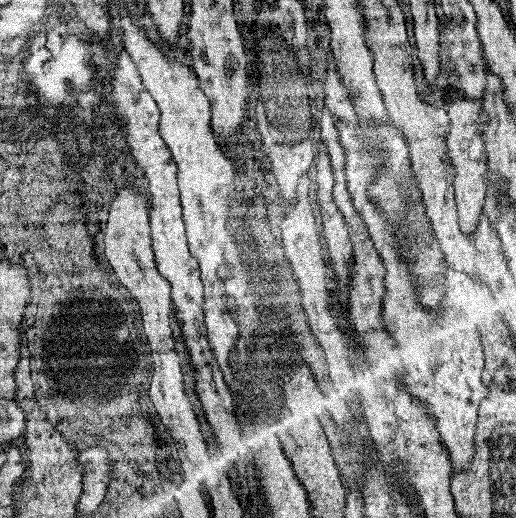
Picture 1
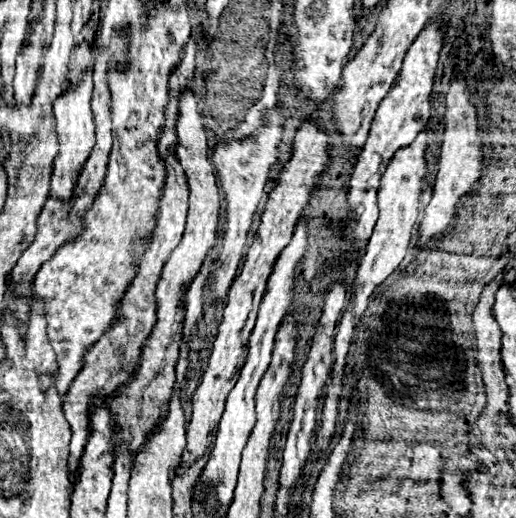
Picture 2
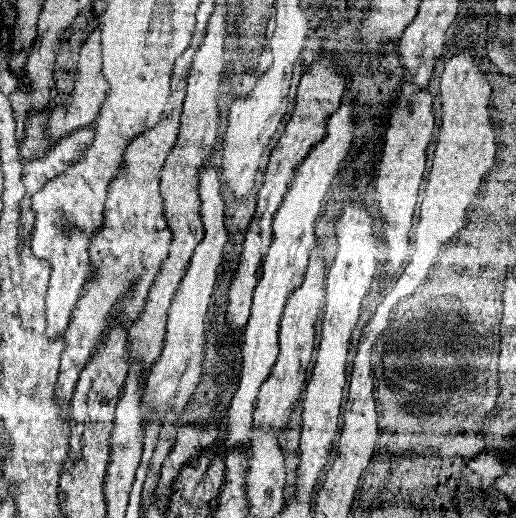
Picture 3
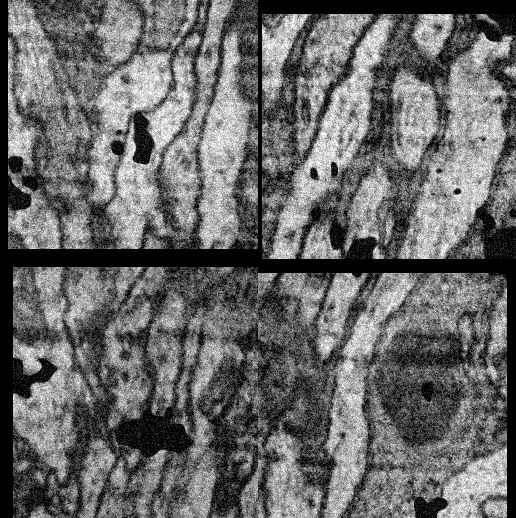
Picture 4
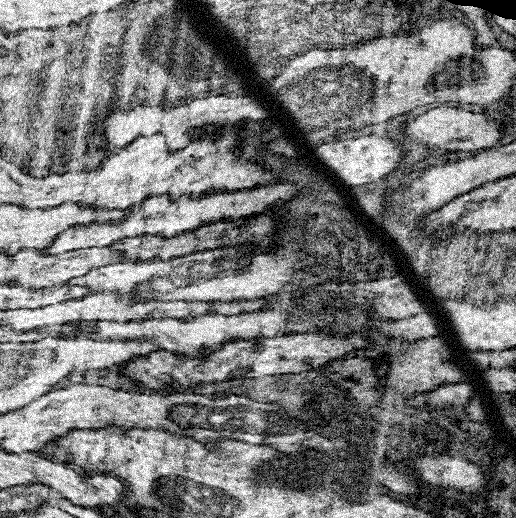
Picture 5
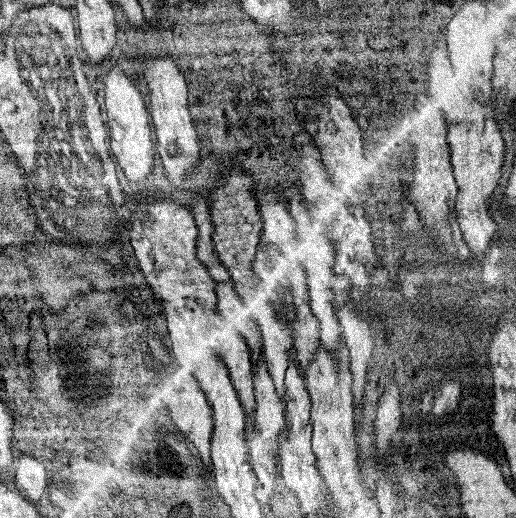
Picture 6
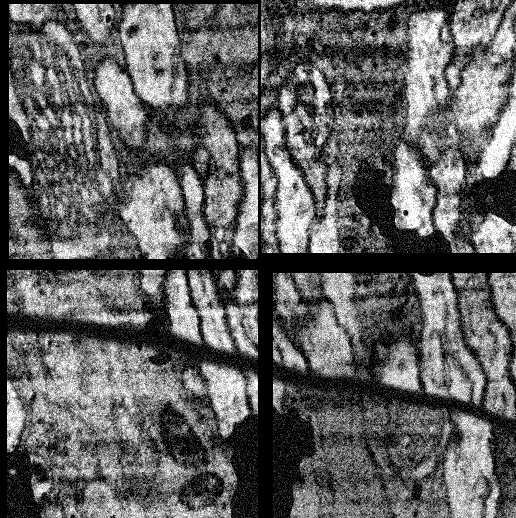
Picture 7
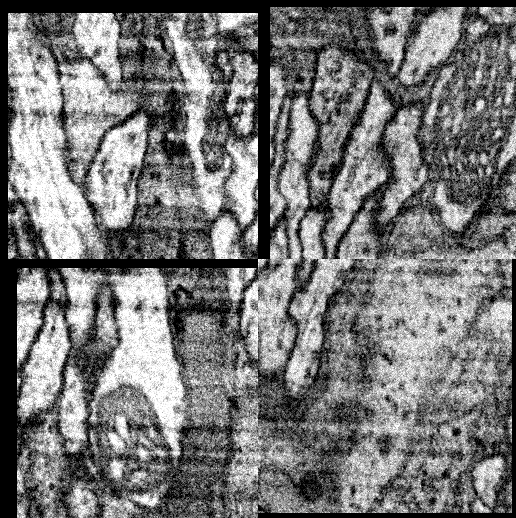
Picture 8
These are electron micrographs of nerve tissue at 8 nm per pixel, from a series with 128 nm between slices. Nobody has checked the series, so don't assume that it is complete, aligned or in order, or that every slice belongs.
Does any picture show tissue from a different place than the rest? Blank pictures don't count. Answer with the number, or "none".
none

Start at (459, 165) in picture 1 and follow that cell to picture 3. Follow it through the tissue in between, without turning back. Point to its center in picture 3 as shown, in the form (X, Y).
(91, 87)

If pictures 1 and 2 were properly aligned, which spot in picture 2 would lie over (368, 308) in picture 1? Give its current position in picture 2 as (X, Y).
(157, 318)

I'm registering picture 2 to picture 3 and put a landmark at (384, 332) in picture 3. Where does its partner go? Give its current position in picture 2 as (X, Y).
(369, 323)

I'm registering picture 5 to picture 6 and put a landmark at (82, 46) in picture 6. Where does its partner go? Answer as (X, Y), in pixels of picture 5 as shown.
(470, 112)

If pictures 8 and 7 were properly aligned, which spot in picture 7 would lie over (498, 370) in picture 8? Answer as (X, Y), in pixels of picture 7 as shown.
(23, 365)

